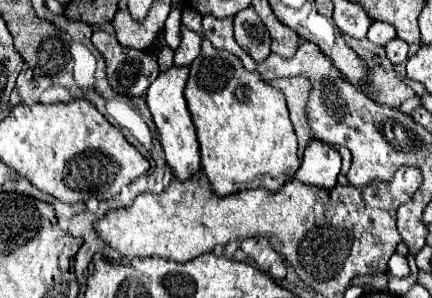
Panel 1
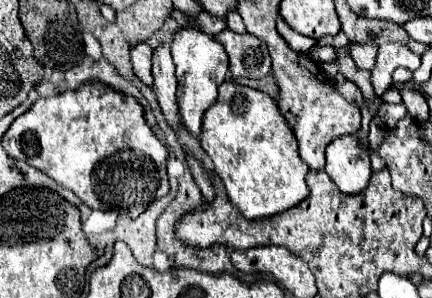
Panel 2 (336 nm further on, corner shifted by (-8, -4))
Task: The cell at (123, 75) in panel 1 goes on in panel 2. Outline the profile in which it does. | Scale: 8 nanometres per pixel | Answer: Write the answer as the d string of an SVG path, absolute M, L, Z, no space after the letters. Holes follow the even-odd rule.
M138 44L132 48L132 66L134 66L134 72L136 76L144 82L144 84L154 84L154 78L152 78L152 48L148 44Z

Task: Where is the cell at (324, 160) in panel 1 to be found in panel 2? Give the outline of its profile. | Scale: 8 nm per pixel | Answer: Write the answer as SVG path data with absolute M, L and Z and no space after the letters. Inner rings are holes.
M380 98L373 103L364 101L361 110L362 124L360 130L354 135L338 136L334 142L326 148L326 174L332 178L332 182L344 192L344 194L360 194L372 176L370 168L370 154L368 149L369 125L372 119L377 116L382 104Z

